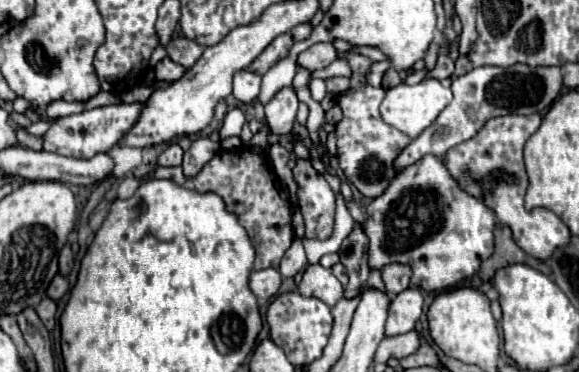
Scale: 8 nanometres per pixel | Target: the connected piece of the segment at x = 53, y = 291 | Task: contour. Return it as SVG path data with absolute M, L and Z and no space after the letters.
M62 274L54 276L54 280L52 280L50 286L48 286L48 296L50 296L52 300L60 300L66 292L68 292L68 280L66 280Z

